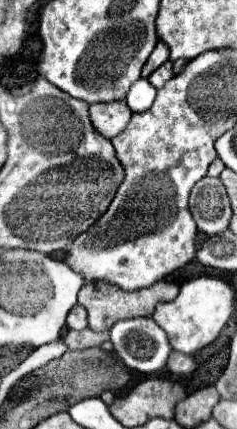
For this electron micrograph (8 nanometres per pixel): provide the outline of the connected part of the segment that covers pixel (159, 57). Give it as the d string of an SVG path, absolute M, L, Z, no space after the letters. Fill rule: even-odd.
M159 40L157 46L155 46L155 50L151 52L149 60L145 62L145 68L143 68L143 72L141 72L141 78L147 78L151 72L155 72L157 66L161 66L161 64L167 62L167 60L169 60L169 48Z

